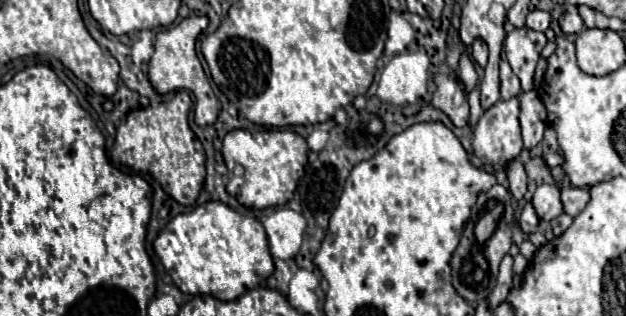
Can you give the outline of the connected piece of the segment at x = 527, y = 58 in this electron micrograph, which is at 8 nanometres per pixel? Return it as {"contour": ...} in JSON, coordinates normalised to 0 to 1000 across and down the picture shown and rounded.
{"contour":[[[821,89],[805,133],[805,165],[808,184],[821,222],[821,234],[831,247],[834,291],[850,285],[850,247],[853,247],[853,215],[859,203],[863,165],[872,146],[872,108],[856,101],[847,89]]]}

